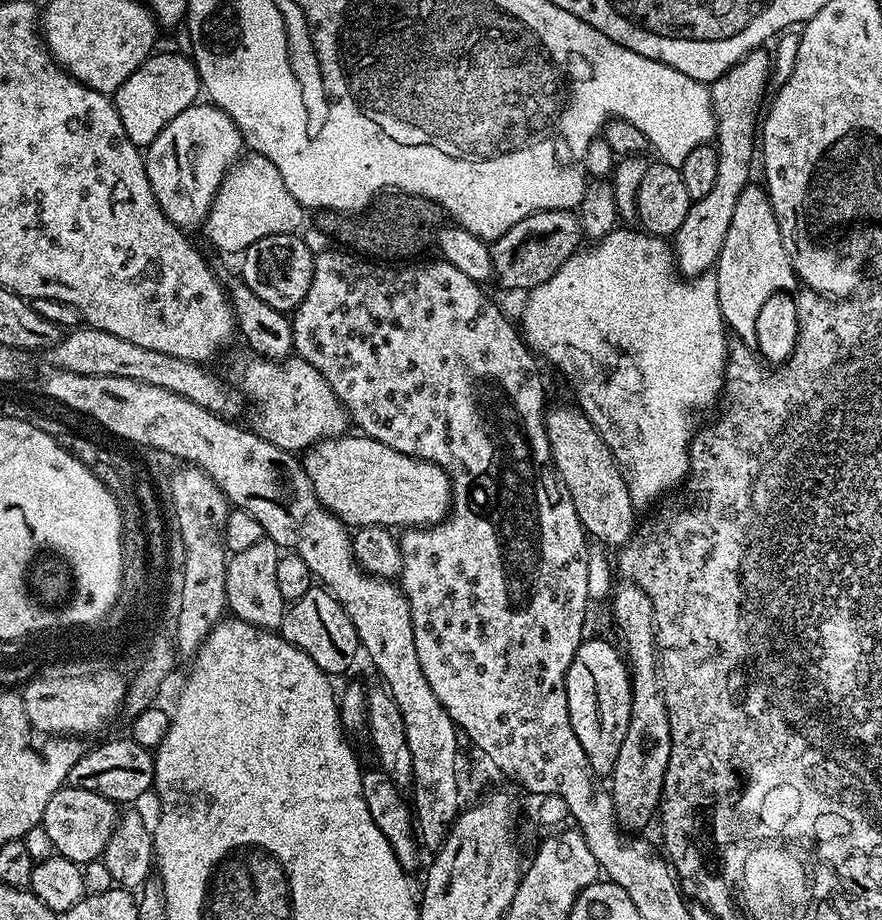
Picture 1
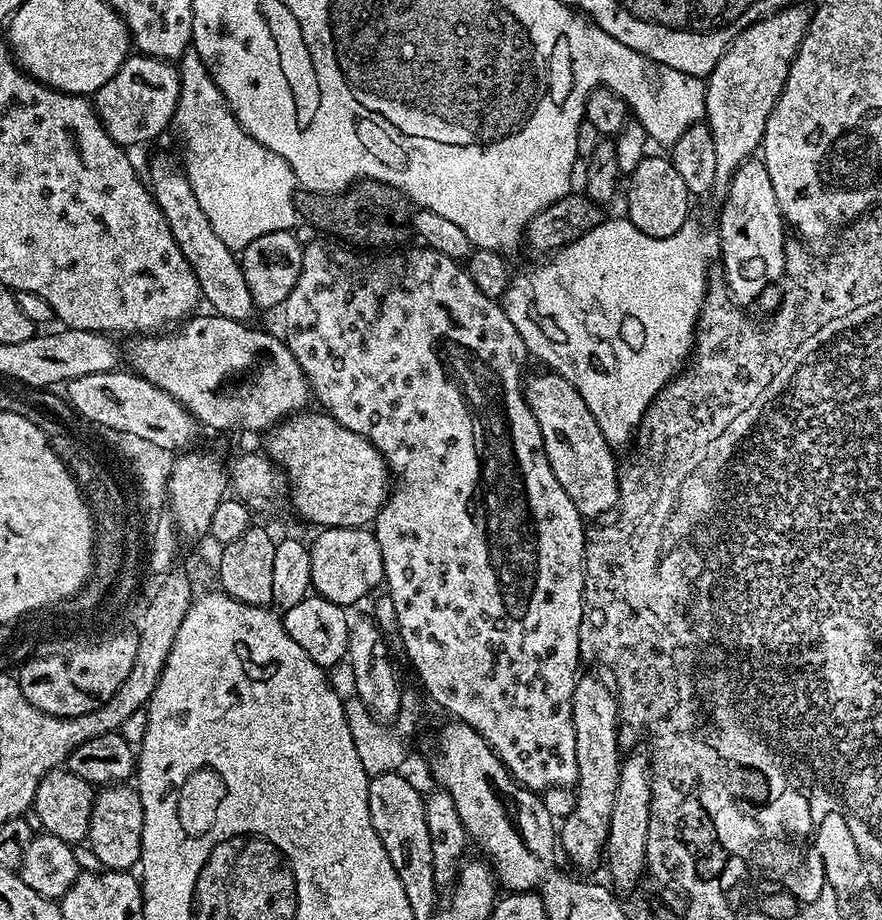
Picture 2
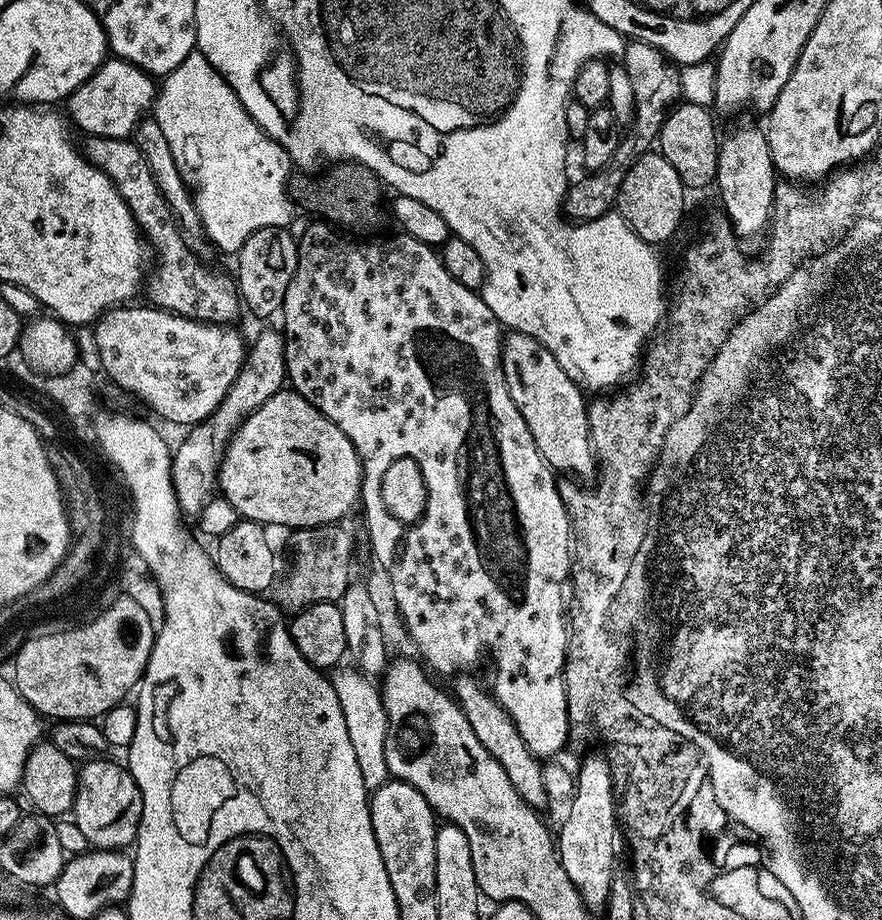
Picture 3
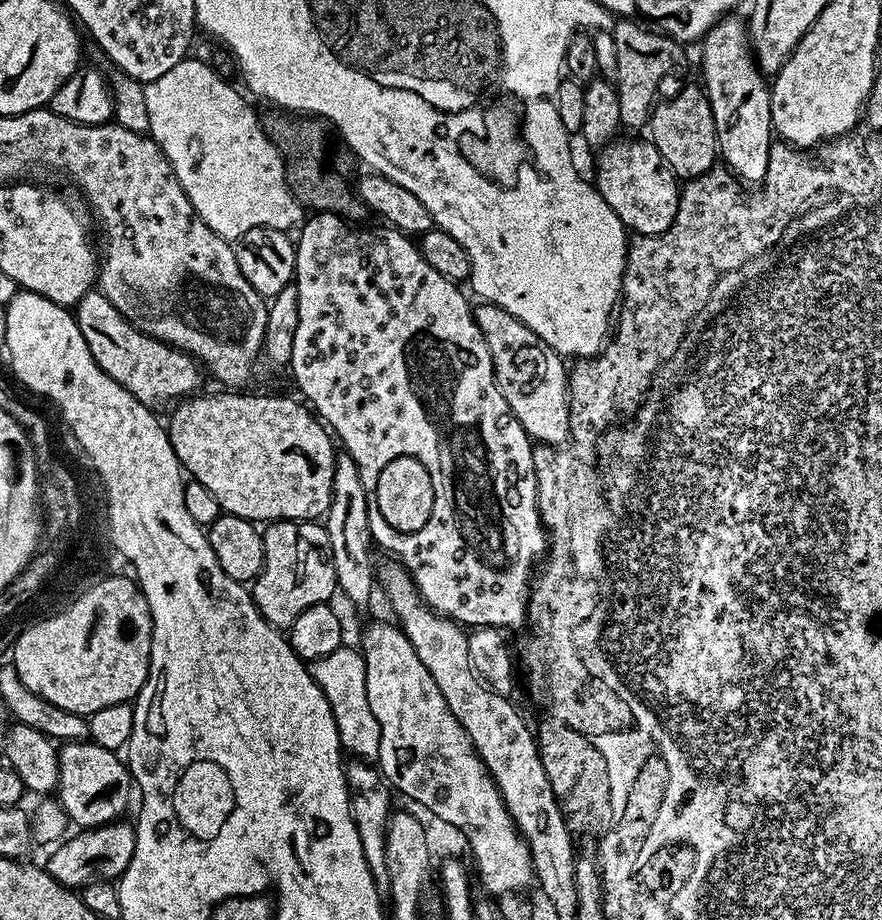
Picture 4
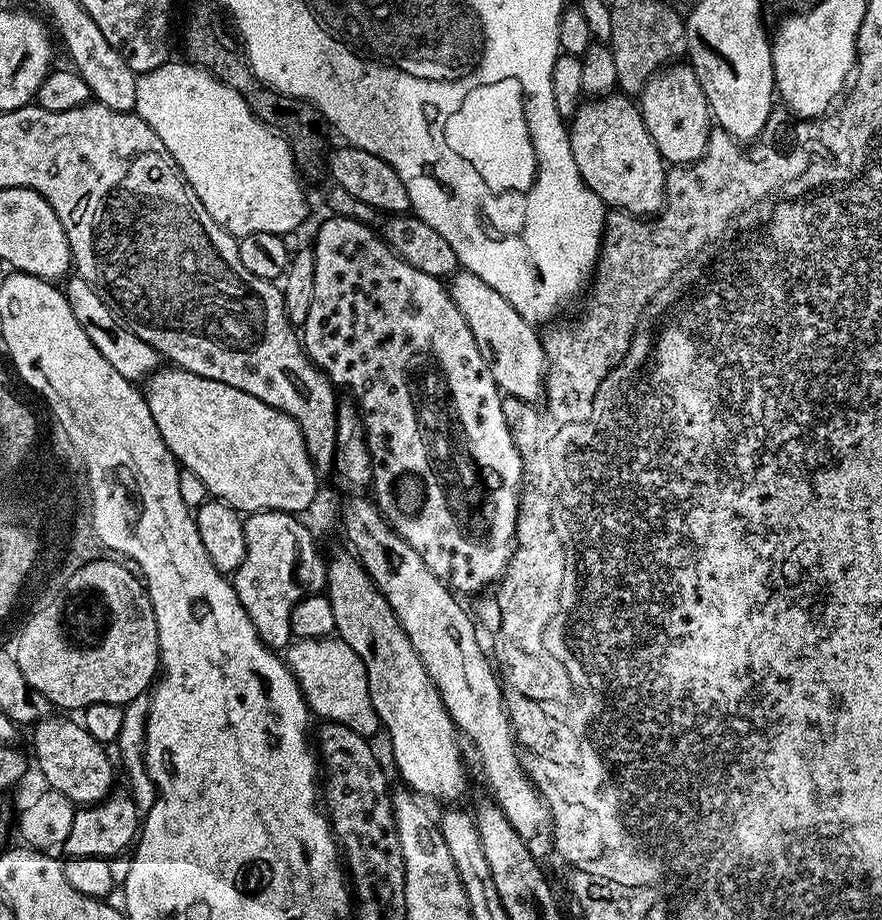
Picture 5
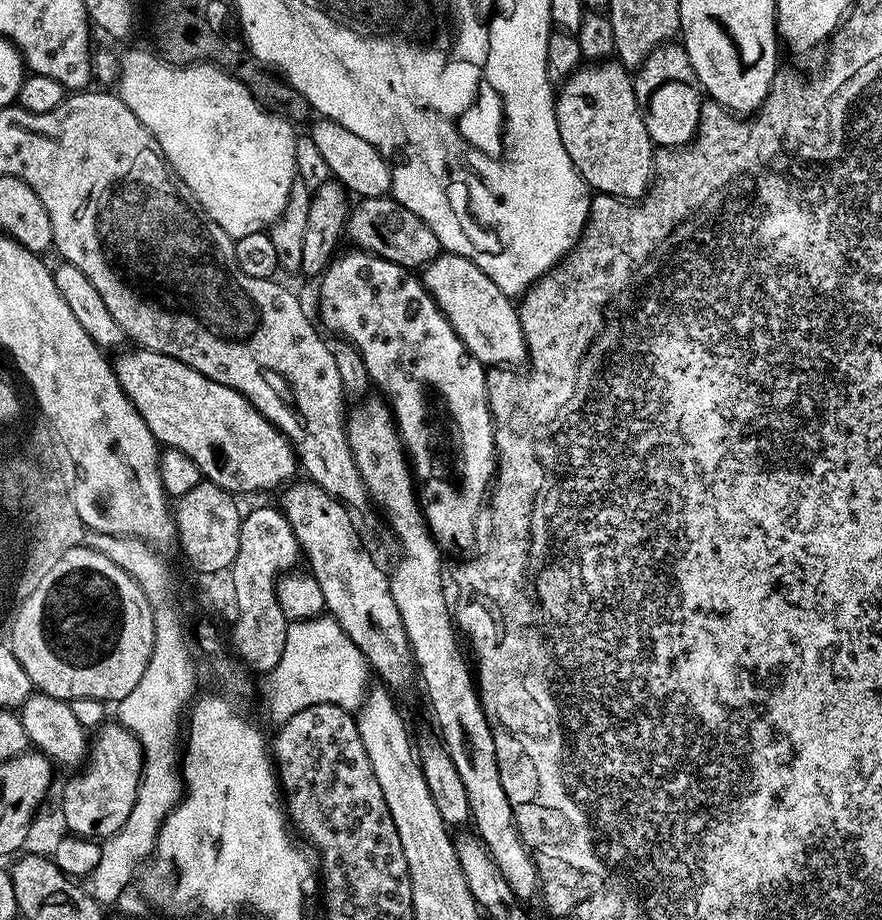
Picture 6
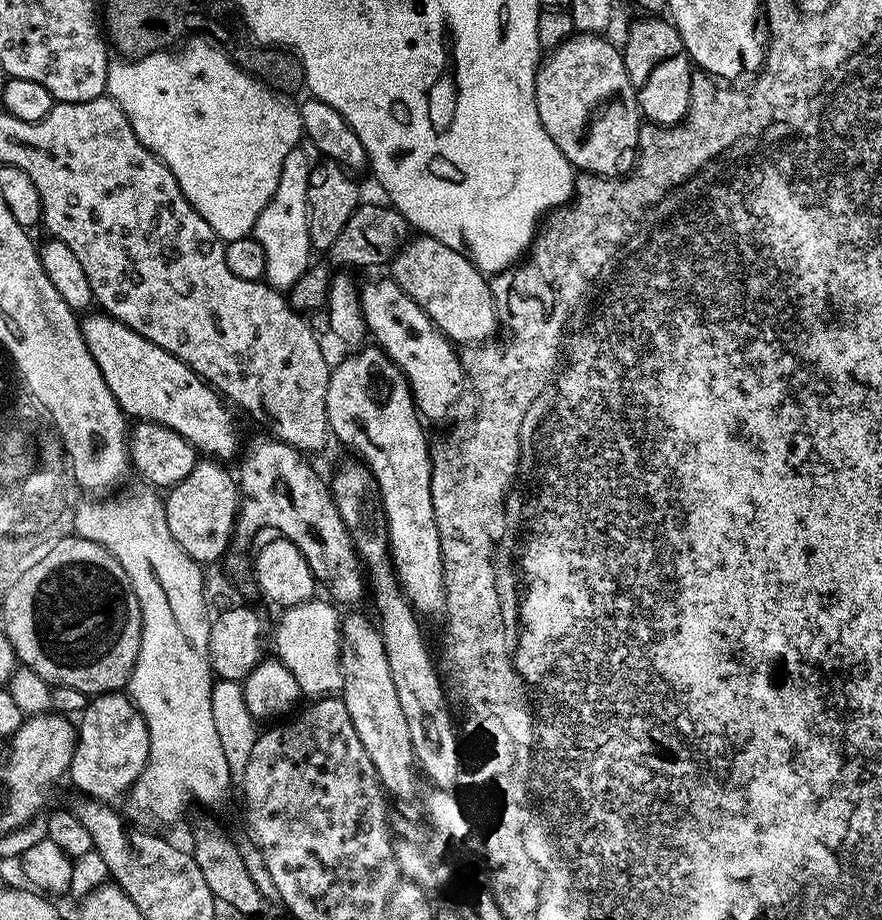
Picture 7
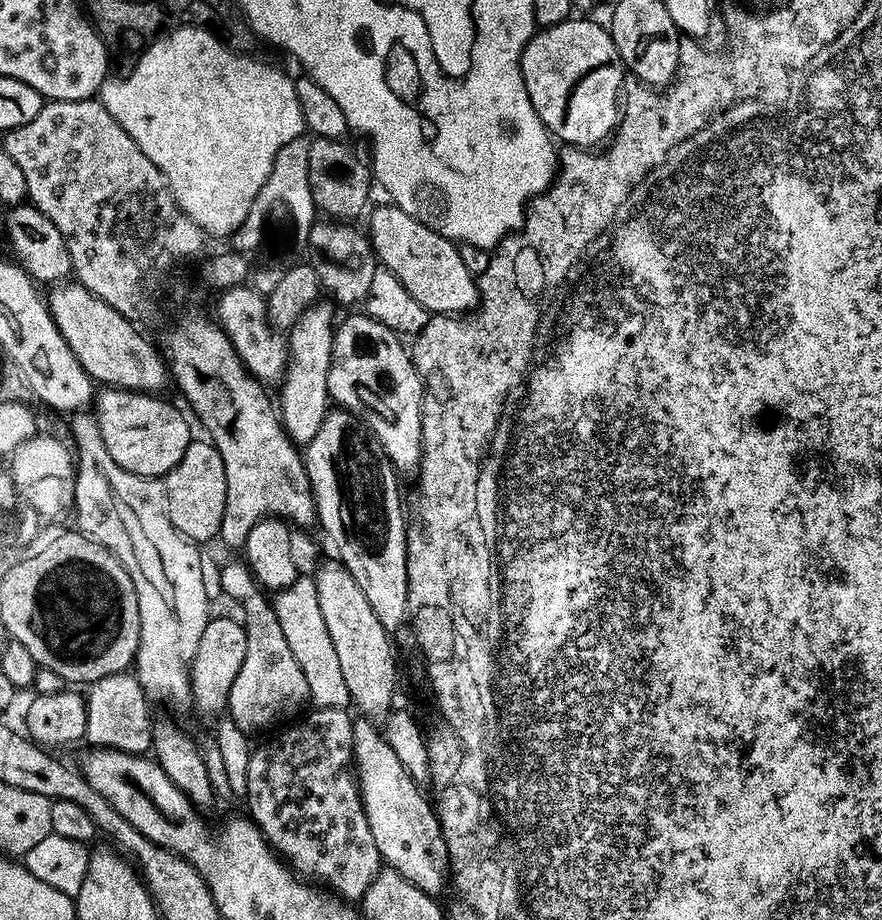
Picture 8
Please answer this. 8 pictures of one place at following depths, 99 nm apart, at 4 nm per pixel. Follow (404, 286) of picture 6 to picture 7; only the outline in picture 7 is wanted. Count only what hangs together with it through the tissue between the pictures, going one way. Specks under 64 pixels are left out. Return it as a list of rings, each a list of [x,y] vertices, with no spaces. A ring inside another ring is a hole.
[[[391,278],[385,280],[372,280],[368,285],[360,288],[360,305],[364,321],[368,327],[368,336],[373,340],[375,347],[382,349],[408,380],[412,391],[412,400],[416,410],[425,421],[444,420],[452,412],[452,407],[460,400],[460,387],[464,384],[464,368],[460,365],[460,356],[451,340],[436,327],[436,324],[414,302],[414,298],[404,293],[399,285]]]

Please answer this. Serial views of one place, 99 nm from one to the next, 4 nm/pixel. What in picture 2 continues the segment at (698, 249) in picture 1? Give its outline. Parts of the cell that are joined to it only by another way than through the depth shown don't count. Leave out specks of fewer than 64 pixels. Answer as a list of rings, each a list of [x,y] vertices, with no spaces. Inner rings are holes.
[[[789,3],[787,8],[781,8],[770,16],[764,16],[758,22],[754,22],[742,34],[734,38],[734,42],[728,45],[728,49],[718,58],[714,70],[708,73],[704,85],[704,115],[708,129],[714,134],[714,151],[718,170],[714,170],[714,186],[711,195],[716,200],[723,202],[728,193],[730,182],[742,166],[742,162],[753,159],[758,149],[764,143],[764,131],[766,122],[778,102],[778,98],[784,93],[786,78],[790,74],[790,66],[802,46],[802,38],[808,29],[808,23],[812,21],[813,9],[804,4]]]

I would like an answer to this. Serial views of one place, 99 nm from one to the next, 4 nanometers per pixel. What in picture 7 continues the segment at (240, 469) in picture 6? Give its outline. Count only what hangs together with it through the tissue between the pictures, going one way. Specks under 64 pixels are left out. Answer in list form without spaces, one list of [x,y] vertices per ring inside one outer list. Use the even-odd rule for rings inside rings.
[[[85,315],[80,330],[94,362],[98,362],[98,370],[102,370],[102,378],[106,378],[106,386],[110,386],[110,394],[114,394],[125,417],[137,416],[135,418],[137,421],[166,426],[170,430],[182,434],[182,438],[186,438],[186,442],[195,446],[197,453],[221,462],[228,462],[228,459],[235,454],[236,447],[238,447],[238,452],[241,444],[240,436],[236,433],[236,424],[232,421],[231,414],[228,413],[229,405],[225,403],[220,393],[207,380],[202,380],[200,375],[186,362],[182,362],[174,354],[162,350],[162,346],[154,346],[154,342],[142,338],[142,334],[130,330],[113,316],[99,315]]]

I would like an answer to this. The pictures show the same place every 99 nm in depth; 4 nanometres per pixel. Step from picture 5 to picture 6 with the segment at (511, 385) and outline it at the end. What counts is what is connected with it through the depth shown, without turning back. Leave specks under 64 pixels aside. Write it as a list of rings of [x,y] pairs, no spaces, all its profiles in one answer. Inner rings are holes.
[[[441,251],[422,268],[424,289],[434,298],[442,314],[454,326],[458,338],[479,364],[485,366],[520,366],[528,359],[528,347],[520,326],[517,305],[474,262]]]

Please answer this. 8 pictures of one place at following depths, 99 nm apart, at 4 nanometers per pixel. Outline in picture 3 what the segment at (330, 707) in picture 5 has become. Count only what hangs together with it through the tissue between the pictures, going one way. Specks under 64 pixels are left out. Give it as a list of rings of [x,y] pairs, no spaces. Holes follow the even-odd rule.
[[[347,667],[333,671],[330,679],[334,694],[338,694],[338,702],[342,706],[342,718],[346,718],[346,730],[354,746],[354,755],[358,757],[358,766],[362,769],[362,782],[369,790],[375,790],[390,779],[386,766],[386,741],[390,731],[386,710],[380,701],[379,687],[355,667]]]

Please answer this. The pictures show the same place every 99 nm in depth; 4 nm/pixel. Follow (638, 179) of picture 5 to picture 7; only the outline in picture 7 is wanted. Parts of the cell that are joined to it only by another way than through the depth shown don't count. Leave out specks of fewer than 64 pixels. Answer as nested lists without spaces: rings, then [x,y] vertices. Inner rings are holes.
[[[573,34],[569,40],[562,42],[562,46],[551,49],[541,59],[540,67],[536,69],[536,101],[538,102],[538,118],[542,118],[542,126],[546,126],[546,134],[550,134],[550,138],[554,138],[554,146],[558,146],[558,150],[562,150],[562,154],[571,162],[573,169],[579,170],[581,173],[593,172],[595,176],[612,178],[617,175],[616,167],[619,166],[620,159],[631,148],[633,151],[640,143],[642,117],[640,115],[640,107],[636,101],[636,88],[626,74],[623,51],[617,45],[615,48],[610,41],[604,39],[608,38],[600,34]]]

